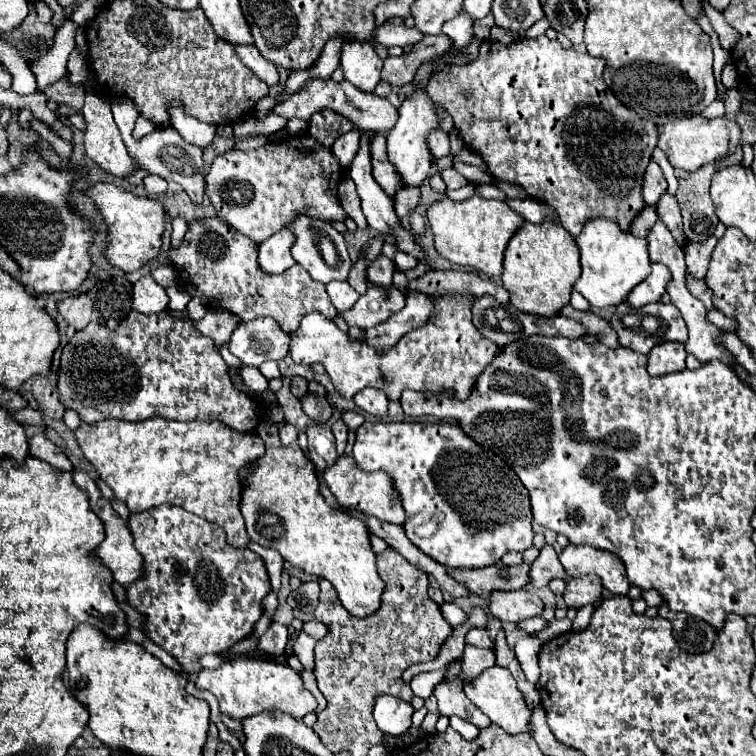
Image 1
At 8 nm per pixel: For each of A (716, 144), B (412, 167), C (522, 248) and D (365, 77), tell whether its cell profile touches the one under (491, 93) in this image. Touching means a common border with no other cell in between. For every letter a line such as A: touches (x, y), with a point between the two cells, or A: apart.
A: touches (657, 135)
B: touches (431, 98)
C: touches (566, 230)
D: apart

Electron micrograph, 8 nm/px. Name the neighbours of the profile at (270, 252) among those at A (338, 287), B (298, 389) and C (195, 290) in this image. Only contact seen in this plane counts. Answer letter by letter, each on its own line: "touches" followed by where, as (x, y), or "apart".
A: apart
B: apart
C: touches (266, 272)

